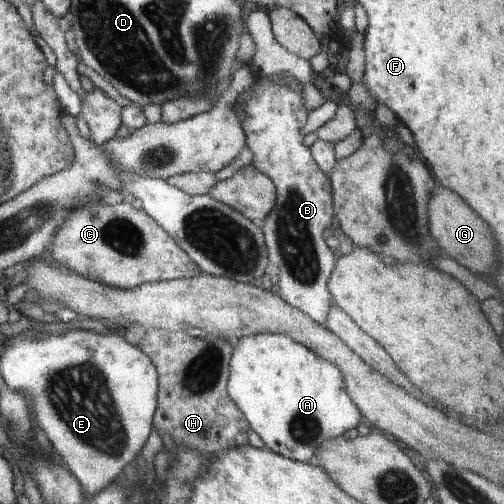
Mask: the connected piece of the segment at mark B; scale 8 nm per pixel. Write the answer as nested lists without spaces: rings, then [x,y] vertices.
[[[265,78],[255,81],[252,92],[246,96],[240,106],[244,114],[244,120],[241,123],[247,140],[247,148],[253,154],[252,164],[256,170],[270,177],[277,190],[276,204],[265,218],[262,230],[269,262],[274,264],[278,270],[280,292],[282,292],[285,303],[302,311],[315,323],[324,326],[323,322],[327,318],[332,302],[332,295],[327,284],[337,261],[332,249],[326,245],[322,234],[326,228],[331,228],[335,212],[330,176],[316,164],[311,150],[304,145],[304,136],[300,133],[309,113],[304,106],[303,92],[289,87],[286,83],[275,83]]]

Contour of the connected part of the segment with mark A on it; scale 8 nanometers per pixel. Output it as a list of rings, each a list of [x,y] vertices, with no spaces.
[[[264,333],[239,338],[229,362],[228,394],[244,414],[251,429],[276,454],[301,463],[311,462],[324,441],[342,437],[362,420],[358,407],[351,401],[339,368],[320,358],[292,337],[280,333]]]

